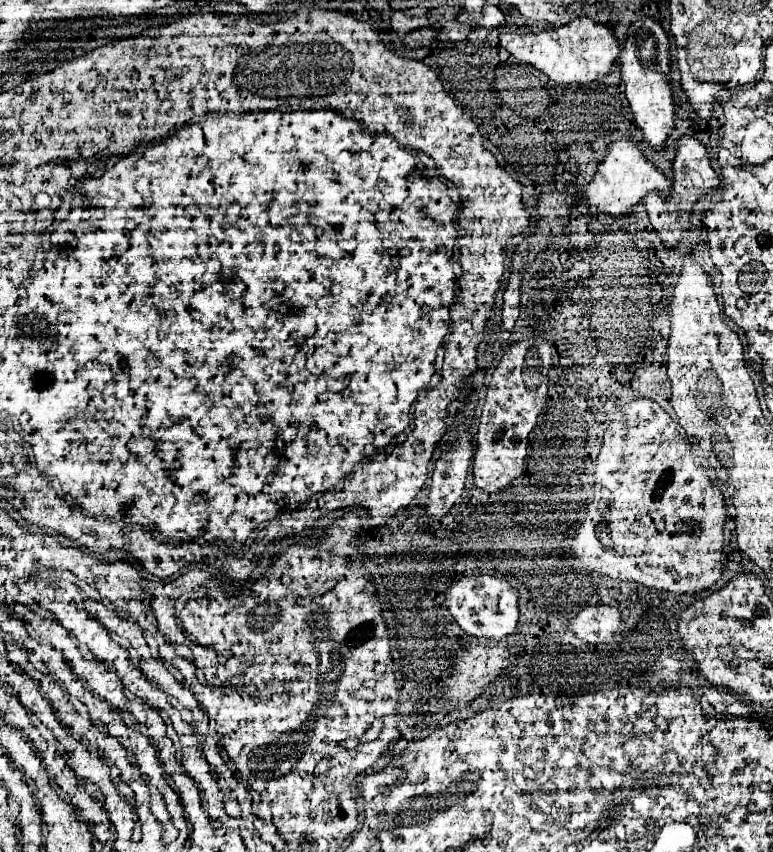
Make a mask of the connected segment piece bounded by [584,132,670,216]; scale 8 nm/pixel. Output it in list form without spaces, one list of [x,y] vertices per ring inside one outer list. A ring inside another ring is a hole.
[[[626,132],[620,140],[612,142],[608,146],[608,152],[602,162],[598,162],[596,172],[592,174],[592,180],[584,186],[584,194],[588,196],[588,204],[594,208],[594,212],[606,212],[612,216],[624,216],[632,212],[632,206],[638,202],[644,202],[646,194],[650,190],[656,190],[660,194],[670,194],[670,180],[666,174],[650,162],[644,152],[632,142],[630,132]]]

